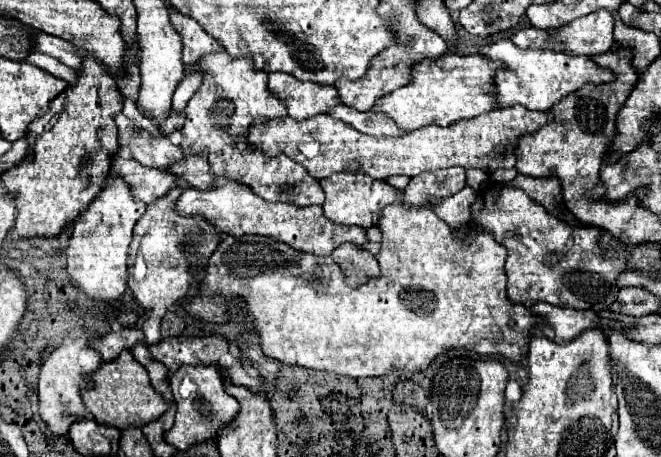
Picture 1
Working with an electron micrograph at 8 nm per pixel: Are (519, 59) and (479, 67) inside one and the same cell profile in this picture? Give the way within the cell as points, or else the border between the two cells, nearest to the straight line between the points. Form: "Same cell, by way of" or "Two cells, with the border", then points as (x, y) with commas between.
Two cells, with the border (474, 52), (480, 56), (485, 56), (488, 60), (495, 60), (500, 63), (500, 67), (495, 71), (492, 78), (493, 87), (495, 88), (493, 93)

